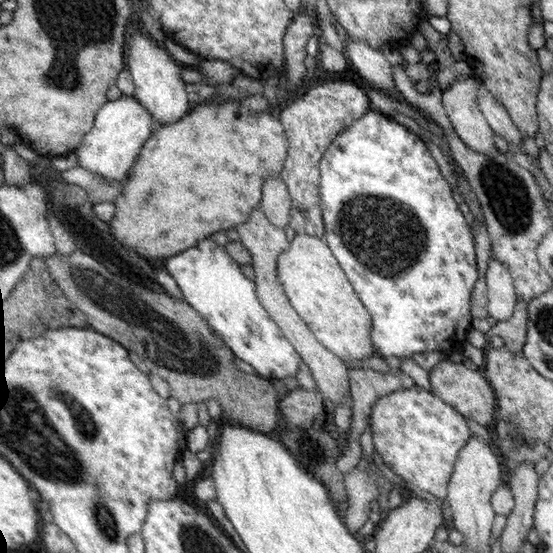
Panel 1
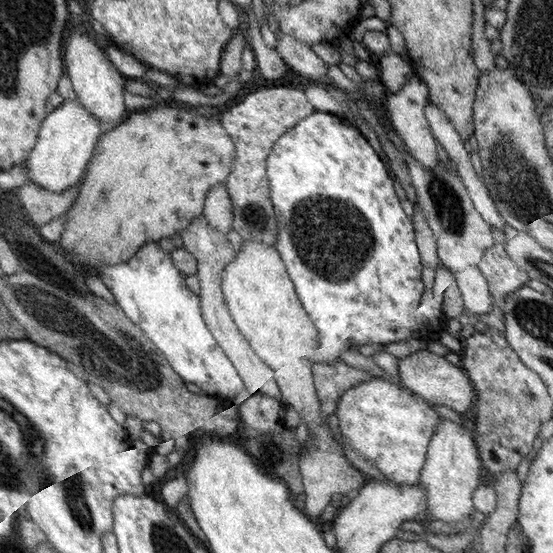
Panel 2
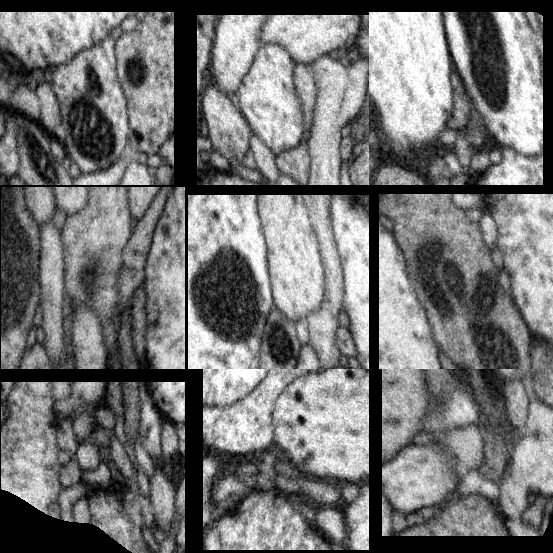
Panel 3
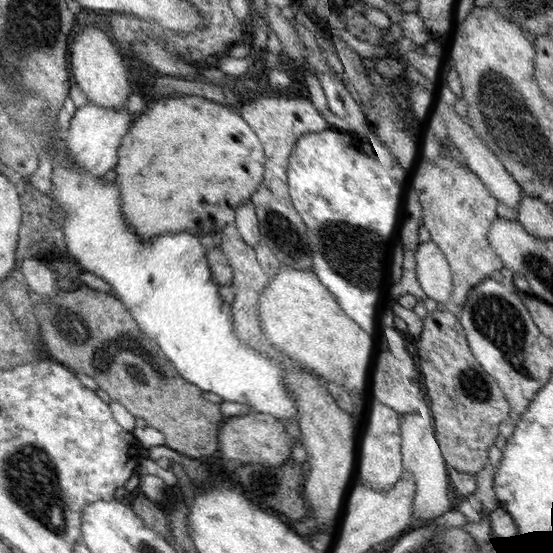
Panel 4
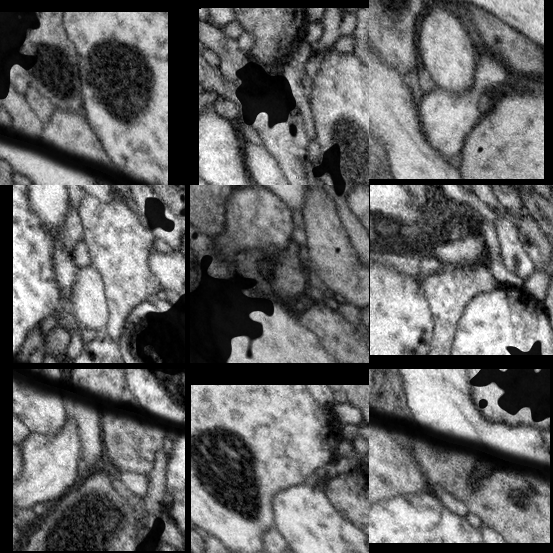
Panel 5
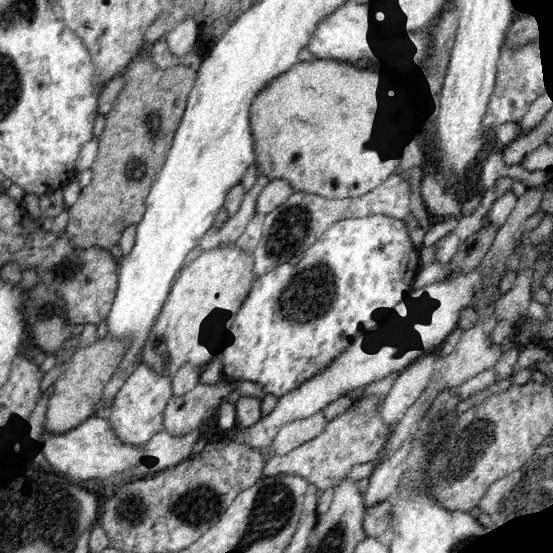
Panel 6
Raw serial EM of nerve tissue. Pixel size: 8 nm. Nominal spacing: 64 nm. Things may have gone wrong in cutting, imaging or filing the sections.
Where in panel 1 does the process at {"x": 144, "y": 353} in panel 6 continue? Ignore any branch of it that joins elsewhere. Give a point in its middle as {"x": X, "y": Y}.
{"x": 317, "y": 289}

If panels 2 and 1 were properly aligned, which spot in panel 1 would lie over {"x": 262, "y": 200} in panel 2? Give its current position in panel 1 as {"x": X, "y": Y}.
{"x": 314, "y": 201}

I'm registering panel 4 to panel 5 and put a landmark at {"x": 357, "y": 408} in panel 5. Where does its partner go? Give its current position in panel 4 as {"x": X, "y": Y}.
{"x": 155, "y": 432}

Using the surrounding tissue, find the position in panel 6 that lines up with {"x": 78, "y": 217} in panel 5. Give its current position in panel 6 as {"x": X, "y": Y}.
{"x": 365, "y": 391}

